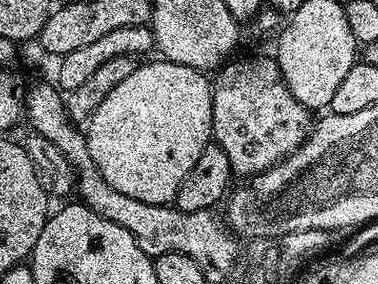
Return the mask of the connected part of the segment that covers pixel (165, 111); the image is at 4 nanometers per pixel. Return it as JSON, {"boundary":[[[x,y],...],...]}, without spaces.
{"boundary":[[[165,59],[150,61],[147,65],[139,64],[124,79],[124,83],[116,83],[104,103],[96,107],[85,126],[86,146],[92,151],[92,159],[96,159],[96,167],[116,191],[128,195],[132,199],[140,199],[140,203],[171,204],[180,191],[180,183],[188,179],[188,171],[196,167],[196,159],[200,159],[206,145],[211,144],[214,128],[212,127],[212,81],[203,70],[184,67],[180,63],[172,63]]]}

